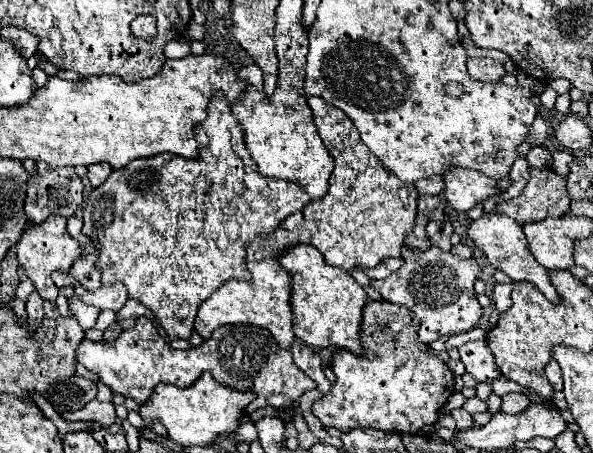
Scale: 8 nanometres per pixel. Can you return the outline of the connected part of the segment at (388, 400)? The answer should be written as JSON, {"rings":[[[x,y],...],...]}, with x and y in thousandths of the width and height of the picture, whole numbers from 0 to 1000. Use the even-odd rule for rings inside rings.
{"rings":[[[622,662],[612,680],[609,759],[612,781],[599,786],[589,773],[562,781],[558,817],[568,830],[555,870],[535,883],[524,909],[551,940],[575,954],[592,954],[605,940],[626,940],[646,954],[703,958],[713,940],[734,936],[740,905],[764,870],[764,821],[740,795],[707,742],[703,698],[653,662]]]}

